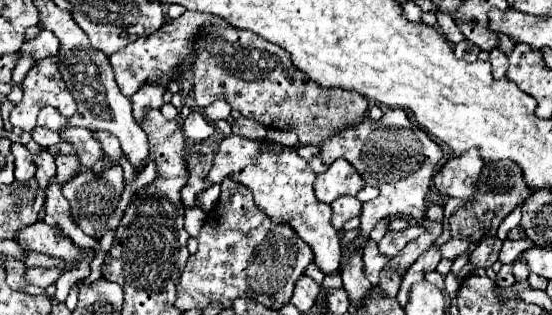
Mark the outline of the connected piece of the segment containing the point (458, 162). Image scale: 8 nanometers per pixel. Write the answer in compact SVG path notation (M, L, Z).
M465 151L463 155L451 157L443 163L443 167L433 177L433 185L437 185L437 191L441 195L471 199L481 167L483 167L483 159L479 157L479 153Z

